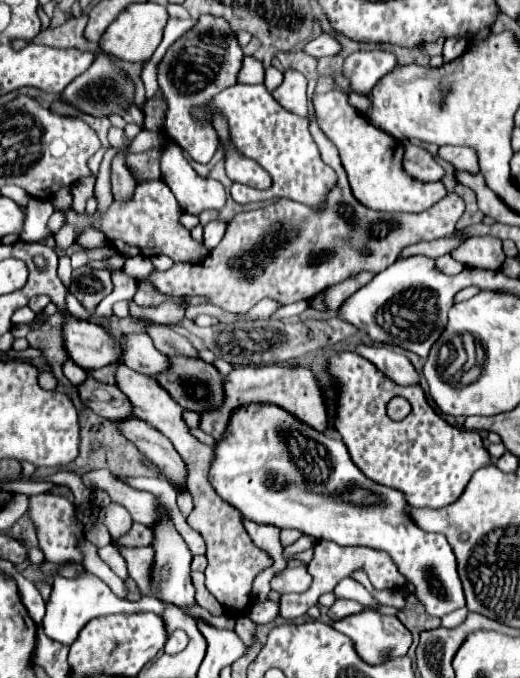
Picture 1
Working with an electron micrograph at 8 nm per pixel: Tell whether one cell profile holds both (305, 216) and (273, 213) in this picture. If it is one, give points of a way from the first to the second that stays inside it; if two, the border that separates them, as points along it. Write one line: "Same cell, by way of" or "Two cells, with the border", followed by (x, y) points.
Same cell, by way of (287, 220)

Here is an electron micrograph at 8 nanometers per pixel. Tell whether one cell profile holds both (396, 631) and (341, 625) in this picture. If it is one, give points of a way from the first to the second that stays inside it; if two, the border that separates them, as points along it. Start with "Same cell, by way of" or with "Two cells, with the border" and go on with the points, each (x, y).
Same cell, by way of (396, 640)

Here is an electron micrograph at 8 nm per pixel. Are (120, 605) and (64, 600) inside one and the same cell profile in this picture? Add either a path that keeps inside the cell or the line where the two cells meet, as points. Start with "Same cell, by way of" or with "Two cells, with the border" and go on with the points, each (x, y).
Same cell, by way of (92, 608)

